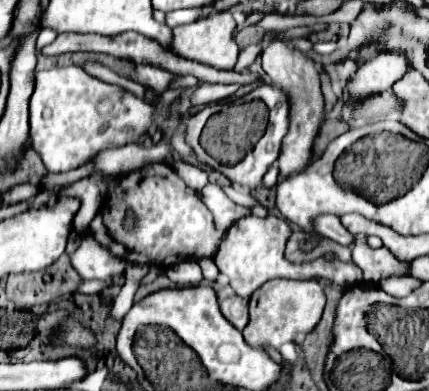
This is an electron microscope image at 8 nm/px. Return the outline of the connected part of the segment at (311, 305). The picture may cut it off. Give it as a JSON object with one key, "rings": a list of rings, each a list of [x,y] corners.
{"rings":[[[268,280],[250,296],[250,322],[244,328],[244,338],[250,346],[262,348],[264,344],[268,344],[280,350],[282,344],[298,340],[298,334],[308,334],[318,324],[324,304],[324,290],[314,280]]]}

